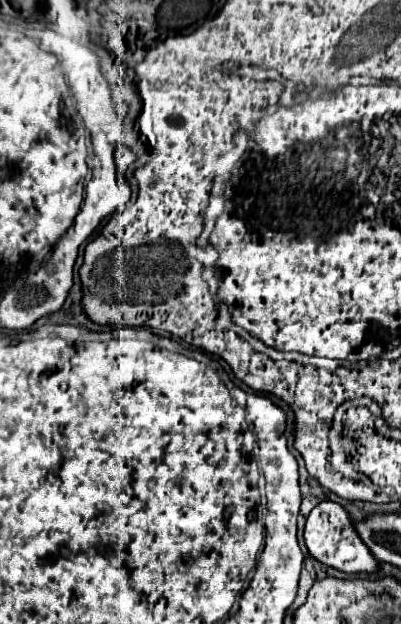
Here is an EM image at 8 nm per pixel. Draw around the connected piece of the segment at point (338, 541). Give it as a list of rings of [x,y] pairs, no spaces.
[[[322,500],[318,506],[312,508],[308,520],[306,520],[306,530],[304,530],[304,540],[306,548],[310,554],[332,568],[338,568],[342,572],[354,574],[354,572],[374,572],[376,570],[376,560],[370,554],[370,550],[364,546],[364,542],[358,538],[358,532],[354,530],[354,522],[348,516],[348,512],[330,500]]]

